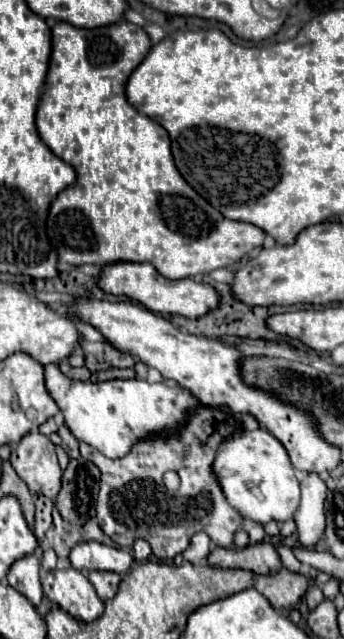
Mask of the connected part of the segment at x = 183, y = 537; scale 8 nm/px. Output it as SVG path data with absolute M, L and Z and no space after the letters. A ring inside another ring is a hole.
M200 407L190 415L178 435L142 441L130 455L126 455L126 459L106 459L88 443L80 443L80 455L90 459L102 473L96 501L100 529L120 547L132 547L136 539L146 539L158 559L174 559L188 547L188 541L198 531L208 533L218 547L232 547L234 533L244 525L244 519L230 507L230 503L226 503L226 497L210 471L210 463L214 461L218 443L236 429L240 431L240 425L236 425L228 413ZM200 415L216 415L218 423L206 427ZM166 471L176 471L180 475L180 489L168 491L164 487L162 475Z

